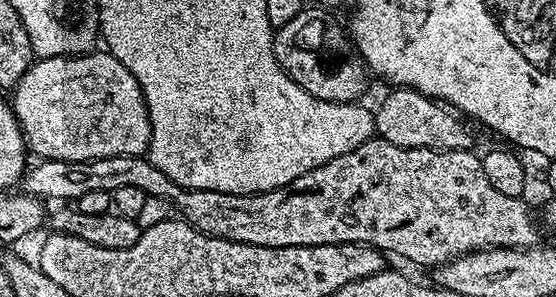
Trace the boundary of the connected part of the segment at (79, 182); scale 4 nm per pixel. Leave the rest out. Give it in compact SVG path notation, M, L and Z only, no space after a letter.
M374 138L363 142L363 146L359 146L355 150L351 150L347 154L339 154L339 158L331 158L331 162L327 162L323 166L319 166L315 170L311 170L307 174L303 174L299 178L295 178L287 186L279 186L275 190L267 190L266 192L256 192L250 196L243 194L227 194L219 190L191 190L190 188L180 188L175 182L171 182L171 178L167 178L167 174L163 174L163 170L159 170L159 166L155 166L149 160L148 155L143 156L112 156L111 158L95 158L94 160L84 160L83 162L63 162L62 160L43 160L38 159L37 165L30 167L23 177L23 188L28 195L36 196L42 202L50 202L49 200L61 200L57 202L76 202L79 198L83 198L83 194L92 192L94 190L103 190L112 194L115 190L119 190L119 186L136 186L137 189L143 190L146 198L152 198L154 201L167 200L175 209L176 215L182 220L186 220L191 227L199 230L208 236L215 238L227 238L231 242L243 242L251 246L271 246L272 248L286 248L287 246L327 246L328 244L369 244L373 248L384 254L394 252L397 256L402 256L405 260L410 260L413 264L429 264L428 266L436 266L439 264L446 264L449 260L454 260L456 256L466 256L469 252L479 252L482 248L531 248L538 243L537 240L537 224L533 221L533 216L529 213L529 208L524 203L524 199L515 196L504 196L499 194L499 190L495 190L495 186L491 186L491 182L487 182L487 174L483 174L483 166L481 165L481 156L473 150L435 150L434 148L404 148L403 146L391 146L391 142Z

